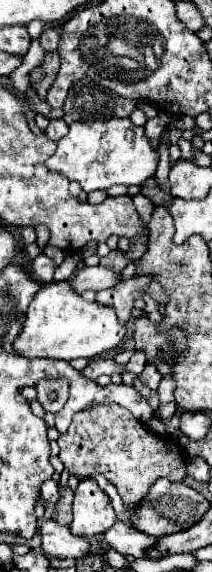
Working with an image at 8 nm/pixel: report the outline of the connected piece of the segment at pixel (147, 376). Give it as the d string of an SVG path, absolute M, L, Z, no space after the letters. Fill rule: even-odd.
M146 363L144 371L142 371L138 377L140 377L140 381L142 381L146 387L150 387L150 389L158 389L158 383L160 383L160 379L162 379L162 375L158 373L158 369L156 369L154 365L150 365L150 363Z

